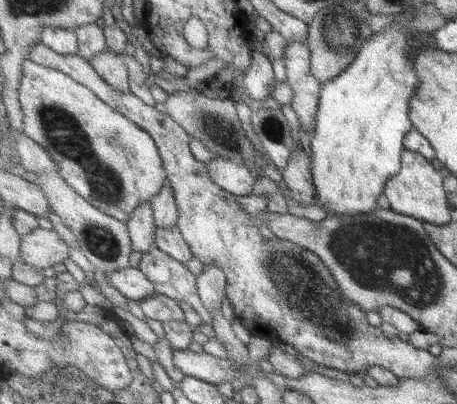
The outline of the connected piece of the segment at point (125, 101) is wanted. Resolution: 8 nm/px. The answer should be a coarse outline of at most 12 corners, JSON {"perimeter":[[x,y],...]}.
{"perimeter":[[77,55],[55,68],[154,136],[191,251],[250,335],[319,366],[427,380],[437,356],[371,327],[329,267],[263,238],[190,132]]}

